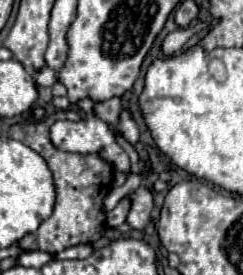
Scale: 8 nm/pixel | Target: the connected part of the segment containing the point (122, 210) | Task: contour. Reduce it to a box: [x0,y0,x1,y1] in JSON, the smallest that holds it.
[106,198,130,228]

